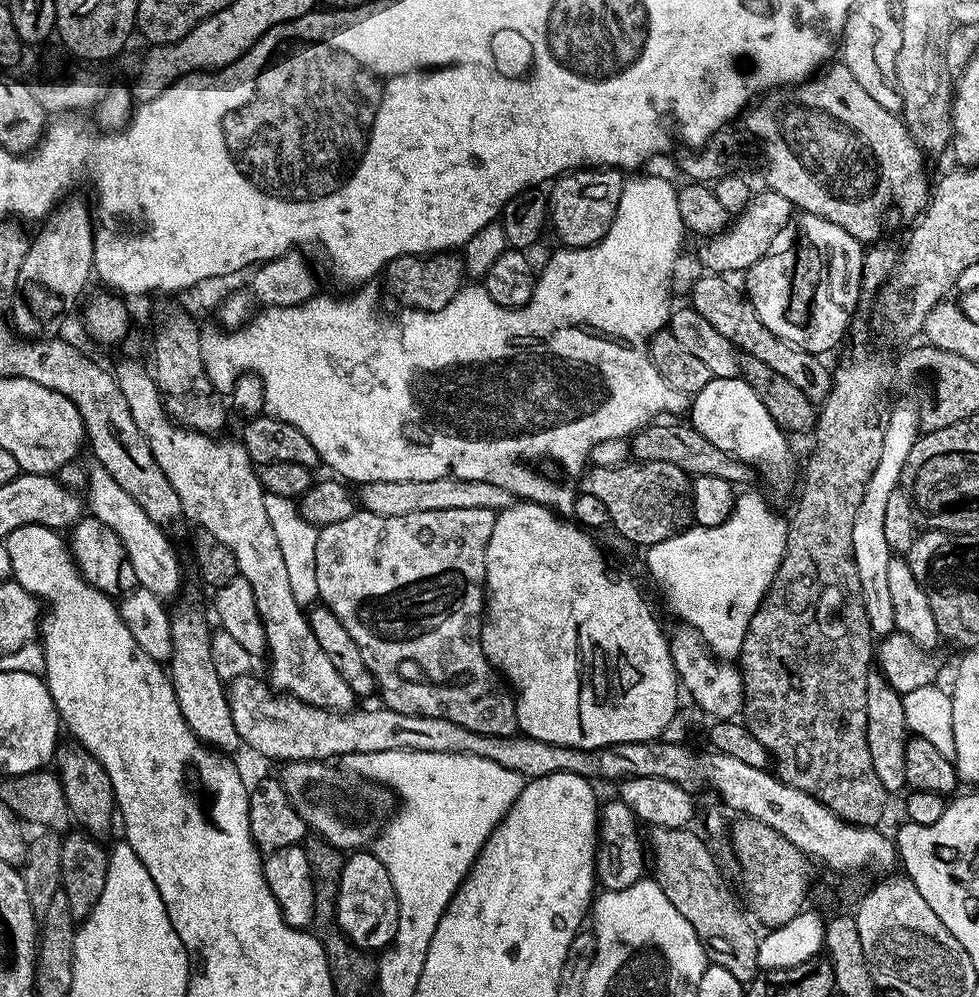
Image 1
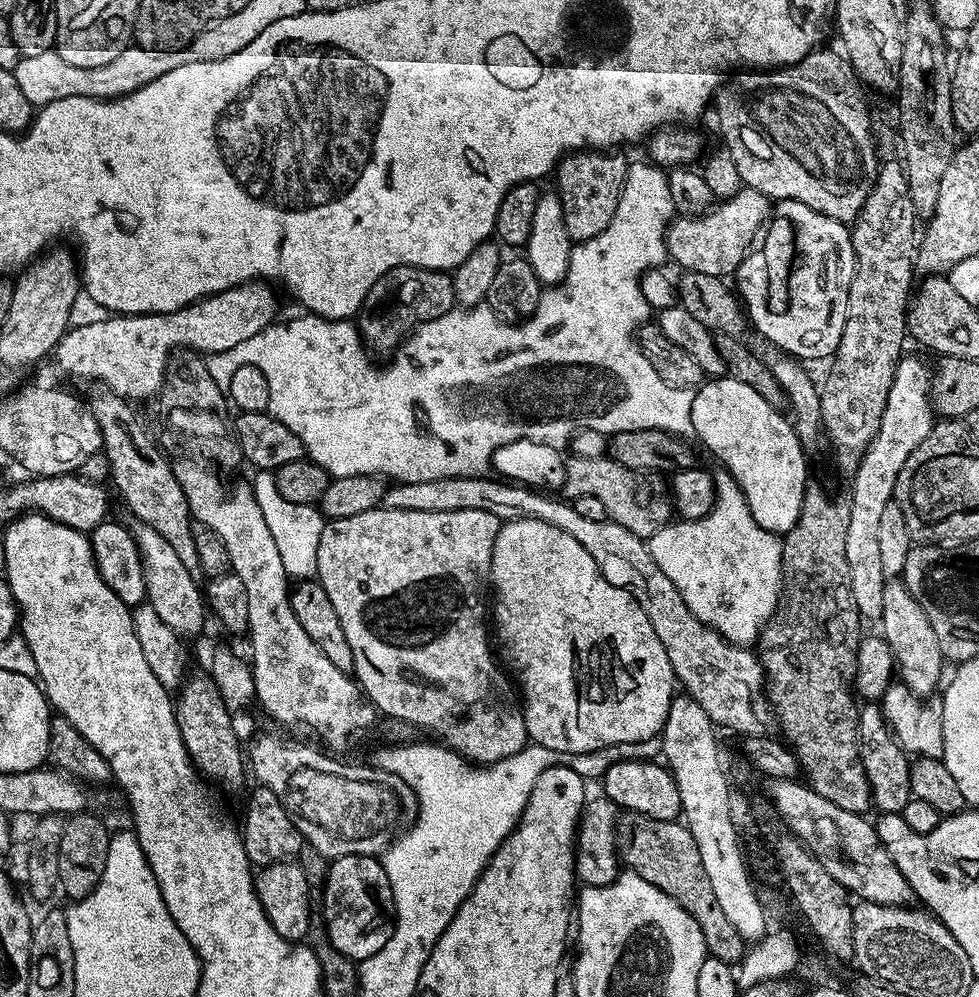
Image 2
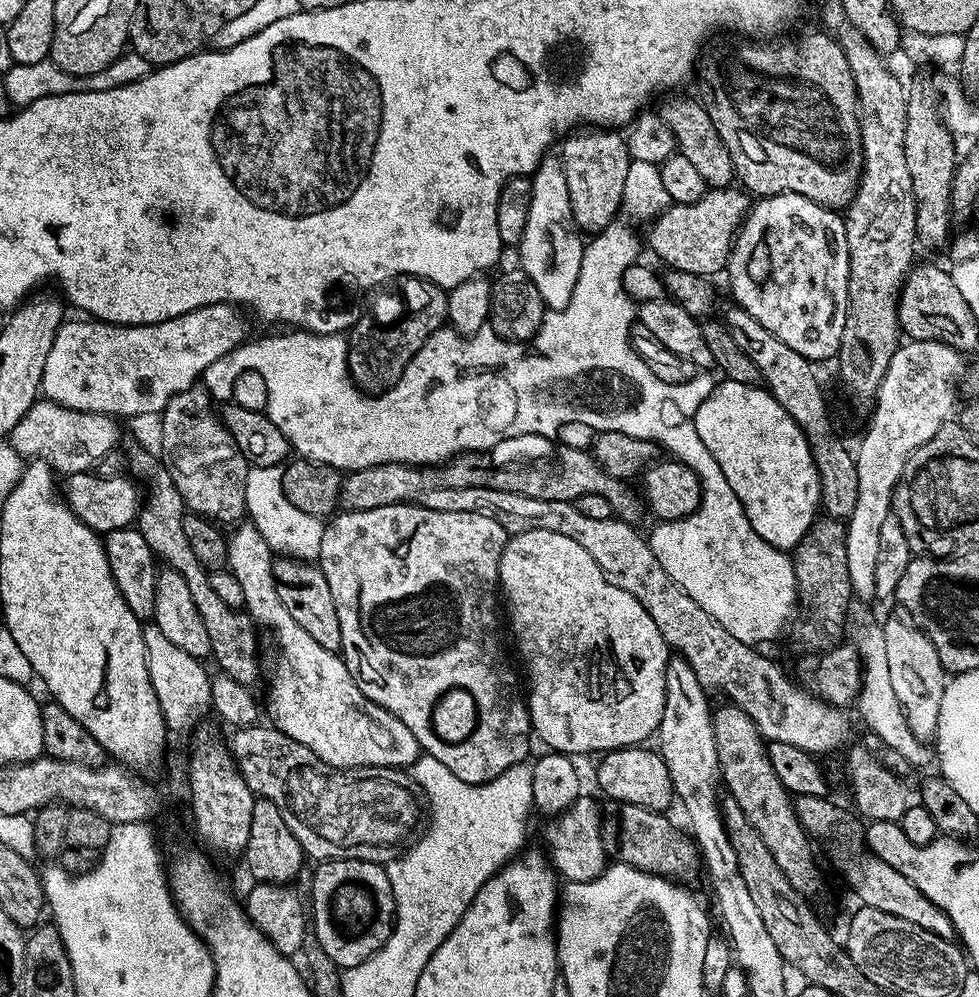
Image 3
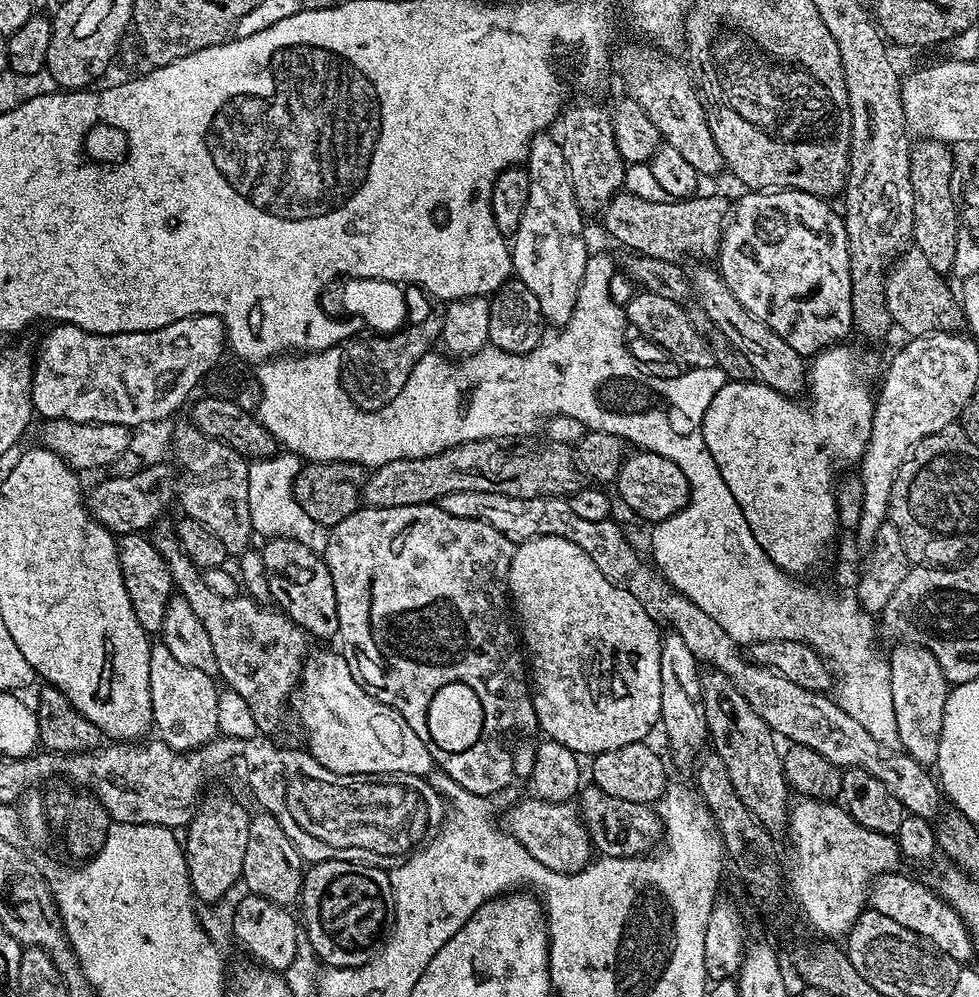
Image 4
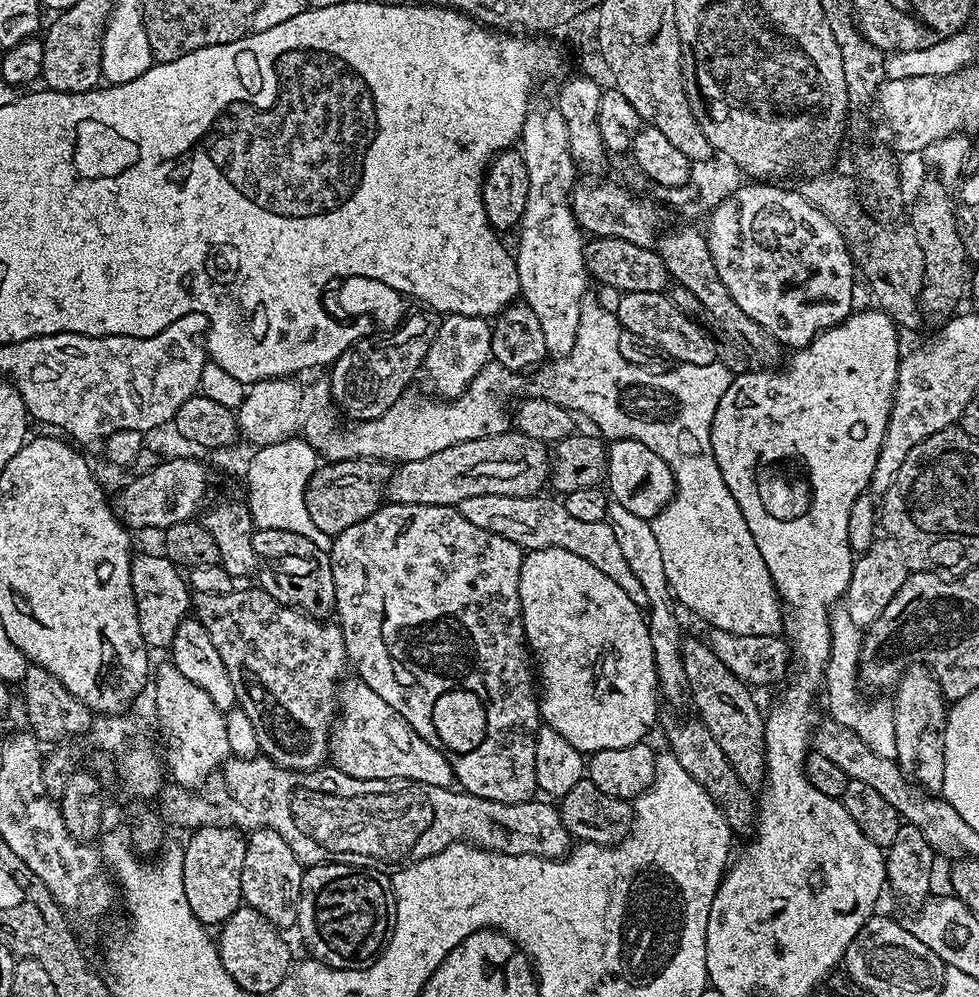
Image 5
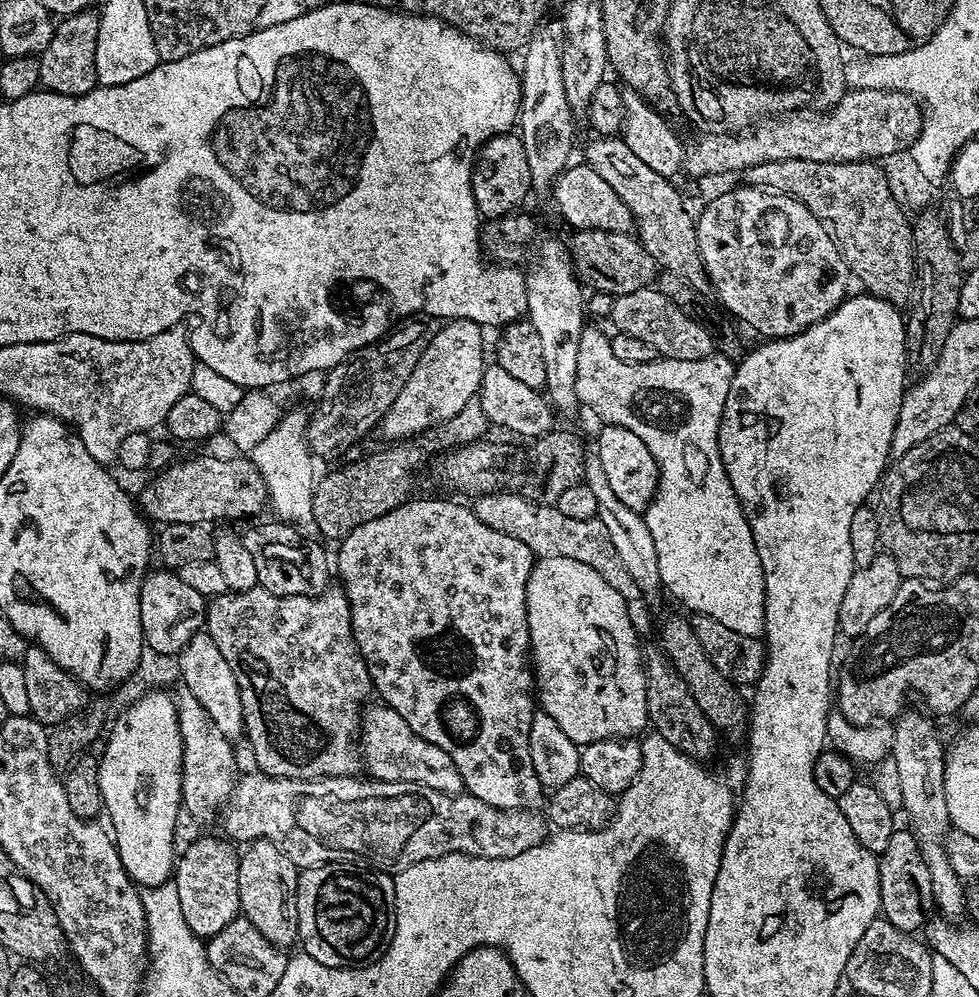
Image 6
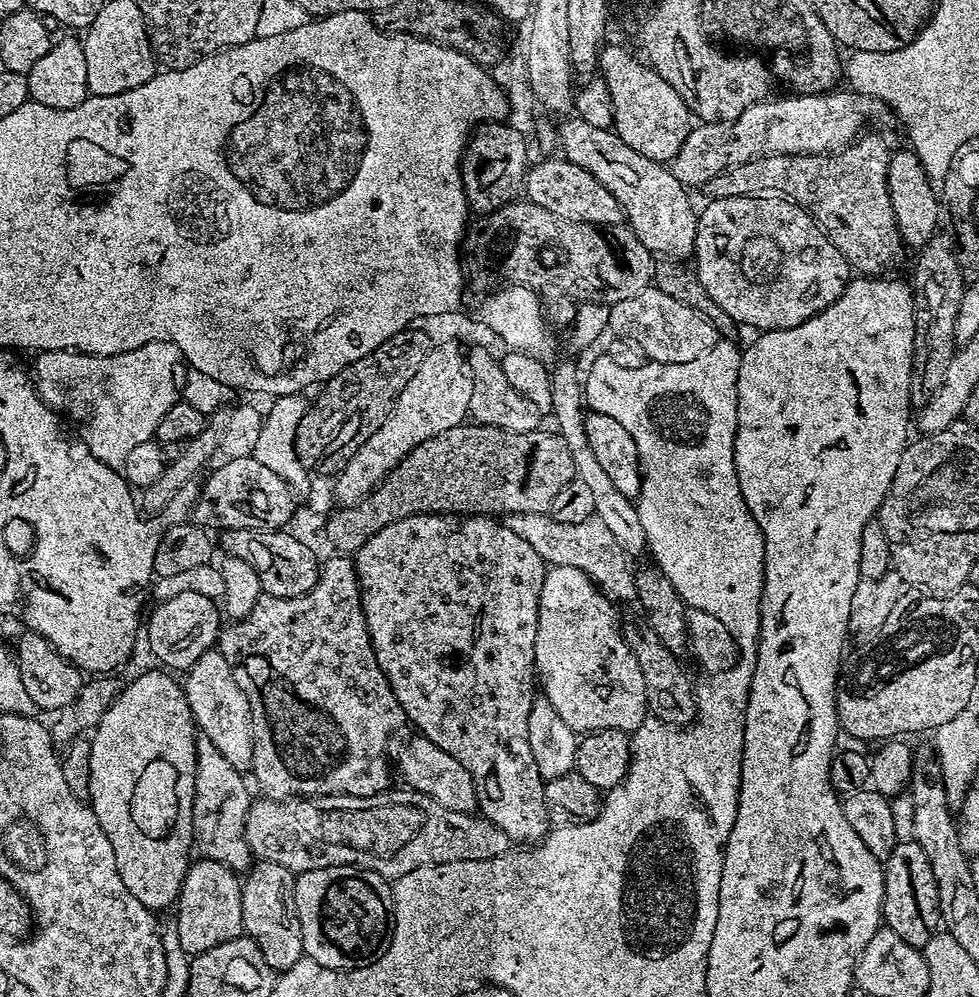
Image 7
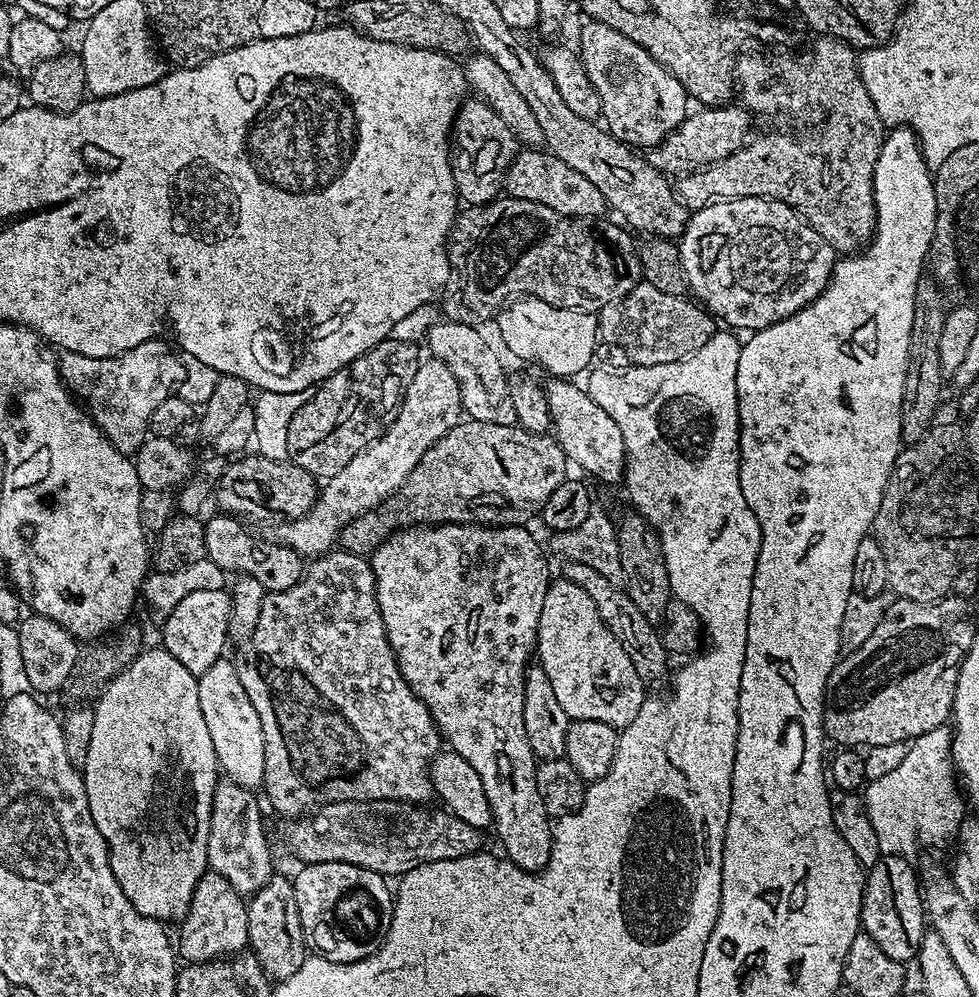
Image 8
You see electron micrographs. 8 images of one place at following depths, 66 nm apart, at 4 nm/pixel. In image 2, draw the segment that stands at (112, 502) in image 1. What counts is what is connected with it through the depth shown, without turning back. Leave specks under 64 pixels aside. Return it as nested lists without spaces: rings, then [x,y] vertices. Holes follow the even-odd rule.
[[[137,523],[134,535],[138,542],[146,578],[146,602],[154,606],[158,618],[162,618],[162,622],[166,622],[166,626],[170,626],[174,634],[182,638],[198,635],[204,628],[206,596],[202,588],[196,585],[197,577],[190,570],[186,570],[186,565],[180,561],[178,554],[170,547],[170,542],[166,542],[166,538],[162,538],[156,530],[145,524]]]

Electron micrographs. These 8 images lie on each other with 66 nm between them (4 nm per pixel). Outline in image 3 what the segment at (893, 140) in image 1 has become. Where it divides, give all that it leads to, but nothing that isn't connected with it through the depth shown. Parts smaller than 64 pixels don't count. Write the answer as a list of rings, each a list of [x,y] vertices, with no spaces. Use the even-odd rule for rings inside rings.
[[[819,31],[820,32],[808,32],[801,40],[784,40],[781,44],[772,44],[776,42],[744,42],[748,44],[738,45],[729,56],[727,50],[724,48],[716,48],[713,52],[705,51],[698,64],[698,76],[700,72],[700,93],[698,93],[698,99],[700,103],[704,105],[704,109],[710,114],[710,118],[722,138],[722,142],[726,142],[726,150],[730,150],[730,158],[734,162],[734,170],[736,171],[736,180],[739,181],[749,193],[755,194],[755,192],[757,192],[755,195],[763,198],[765,196],[777,196],[783,192],[793,192],[794,194],[802,194],[802,198],[810,198],[814,202],[818,202],[824,208],[844,210],[847,209],[848,203],[854,198],[856,188],[860,185],[860,175],[864,169],[864,151],[862,150],[862,138],[860,137],[860,114],[856,106],[856,87],[854,86],[854,78],[850,74],[850,62],[846,62],[846,54],[842,50],[840,43],[829,35],[827,31]]]

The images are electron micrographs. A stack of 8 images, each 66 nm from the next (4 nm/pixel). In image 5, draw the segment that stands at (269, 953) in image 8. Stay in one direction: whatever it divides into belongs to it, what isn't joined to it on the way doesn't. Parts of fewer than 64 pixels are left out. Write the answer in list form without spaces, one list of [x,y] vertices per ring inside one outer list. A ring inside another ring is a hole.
[[[254,828],[247,833],[246,862],[242,862],[242,900],[258,910],[277,928],[287,930],[296,924],[296,907],[300,901],[305,865],[286,846],[286,838],[273,828]]]

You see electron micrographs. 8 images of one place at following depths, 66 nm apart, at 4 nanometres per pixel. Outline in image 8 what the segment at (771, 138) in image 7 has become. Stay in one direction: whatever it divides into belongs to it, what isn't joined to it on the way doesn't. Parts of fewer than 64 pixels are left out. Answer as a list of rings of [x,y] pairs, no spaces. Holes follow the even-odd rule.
[[[704,106],[699,109],[701,112],[689,111],[685,120],[663,142],[647,153],[648,163],[665,174],[673,174],[672,172],[687,174],[698,172],[743,148],[750,136],[748,133],[750,116],[741,107],[732,107]]]

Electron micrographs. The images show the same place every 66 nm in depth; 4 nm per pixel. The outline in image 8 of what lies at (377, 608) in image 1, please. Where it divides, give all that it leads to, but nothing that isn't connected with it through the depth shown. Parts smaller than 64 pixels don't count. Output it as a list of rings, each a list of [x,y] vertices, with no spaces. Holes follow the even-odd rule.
[[[437,524],[416,525],[412,528],[399,529],[388,536],[375,549],[370,557],[372,573],[375,575],[376,597],[379,612],[382,614],[383,625],[386,626],[387,638],[395,652],[396,661],[404,680],[435,718],[436,727],[447,747],[457,752],[474,771],[482,778],[482,790],[486,790],[486,798],[490,802],[492,824],[500,835],[500,844],[504,847],[503,855],[512,860],[522,870],[538,872],[546,866],[552,849],[552,826],[546,806],[542,802],[542,794],[538,794],[536,781],[536,756],[532,753],[530,738],[526,738],[526,722],[522,719],[522,702],[524,701],[524,676],[528,673],[530,661],[536,647],[536,631],[542,618],[542,602],[546,602],[546,594],[550,583],[548,576],[548,560],[540,549],[540,544],[528,533],[524,526],[489,526],[486,524]]]

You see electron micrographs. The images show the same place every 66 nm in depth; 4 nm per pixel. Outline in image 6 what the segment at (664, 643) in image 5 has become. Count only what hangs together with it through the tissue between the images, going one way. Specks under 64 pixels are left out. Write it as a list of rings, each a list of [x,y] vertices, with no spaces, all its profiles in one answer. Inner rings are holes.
[[[594,454],[585,455],[582,482],[590,486],[590,490],[594,490],[594,498],[598,501],[597,517],[610,533],[610,542],[614,542],[614,550],[618,550],[618,558],[622,558],[622,566],[626,566],[630,578],[638,582],[643,603],[662,603],[666,600],[666,592],[658,570],[658,550],[654,546],[654,537],[651,536],[650,529],[646,527],[643,515],[630,510],[630,506],[626,506],[615,496],[614,489],[610,487],[610,481],[606,478],[602,458]]]

